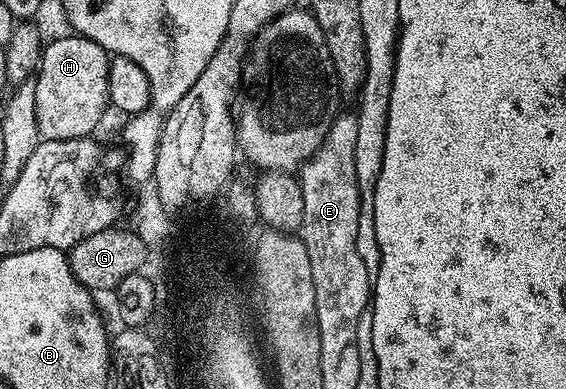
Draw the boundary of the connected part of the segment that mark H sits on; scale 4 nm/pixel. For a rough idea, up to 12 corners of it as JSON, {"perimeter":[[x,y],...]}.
{"perimeter":[[78,34],[33,79],[43,140],[82,140],[108,111],[109,62]]}

